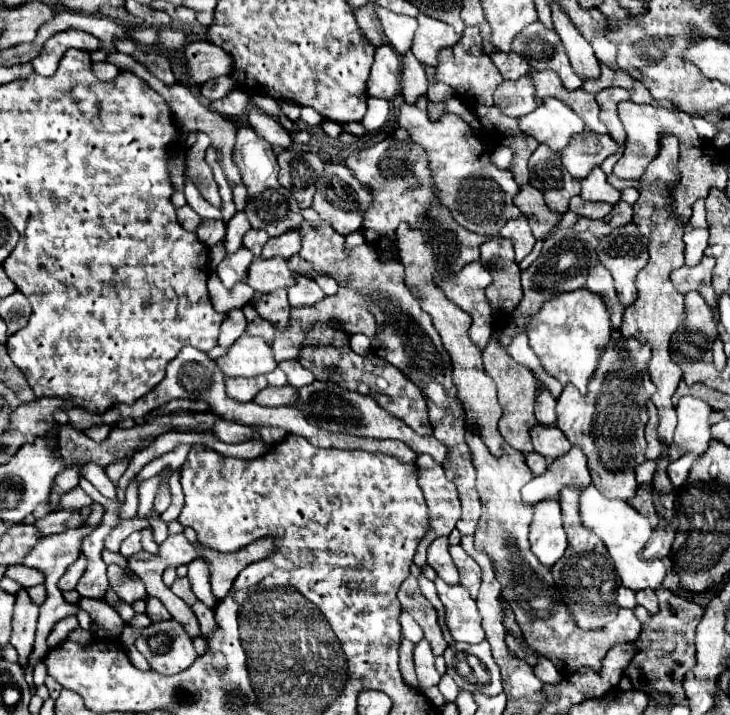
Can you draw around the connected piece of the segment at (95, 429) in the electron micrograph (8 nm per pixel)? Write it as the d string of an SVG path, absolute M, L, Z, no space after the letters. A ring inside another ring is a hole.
M108 425L93 426L86 429L84 433L94 441L102 442L108 437L111 429L112 427Z

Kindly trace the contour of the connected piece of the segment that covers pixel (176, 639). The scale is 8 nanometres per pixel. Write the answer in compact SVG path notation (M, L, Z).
M175 621L151 623L141 631L135 647L149 661L151 669L161 675L181 673L197 659L191 637Z

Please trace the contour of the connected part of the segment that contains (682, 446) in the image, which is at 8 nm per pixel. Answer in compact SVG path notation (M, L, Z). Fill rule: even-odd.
M681 397L677 405L677 429L673 443L669 447L669 461L683 457L685 453L703 455L709 447L709 415L713 413L711 405L697 397Z

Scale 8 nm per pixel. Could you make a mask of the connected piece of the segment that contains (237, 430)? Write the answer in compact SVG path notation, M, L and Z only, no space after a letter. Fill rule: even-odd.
M221 419L213 425L213 433L225 443L239 443L239 441L247 441L255 437L255 431L251 427L231 423L231 421L221 421Z

